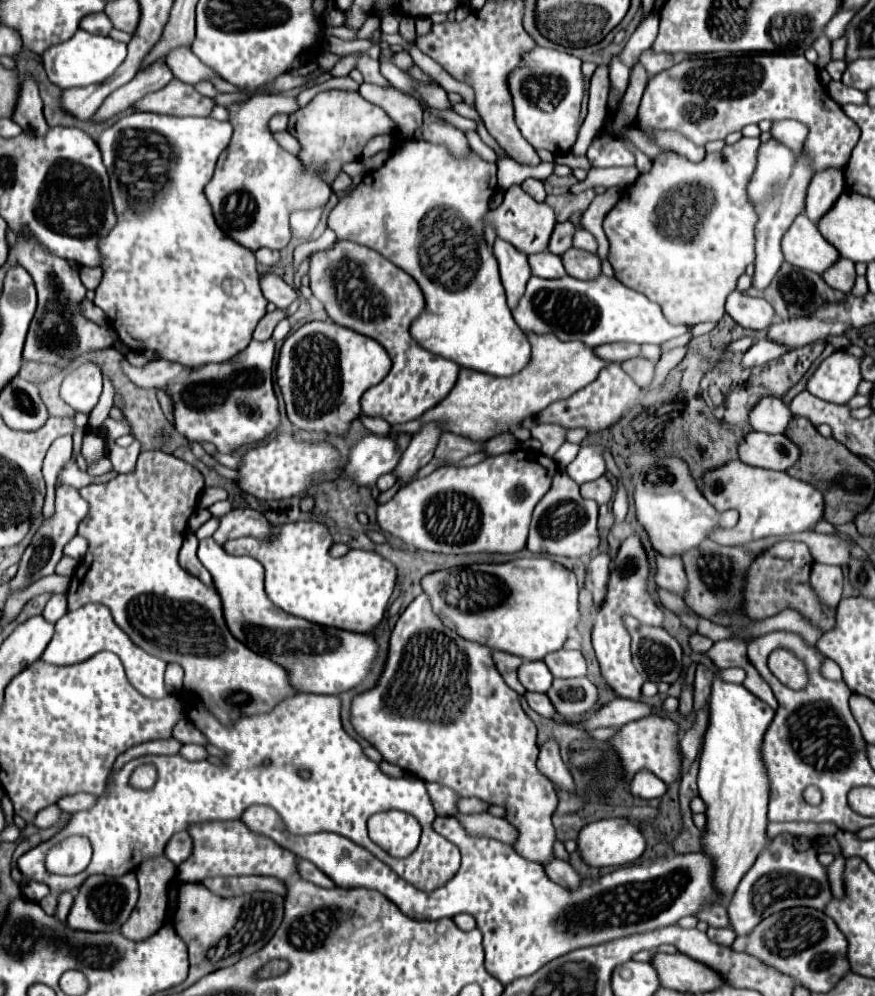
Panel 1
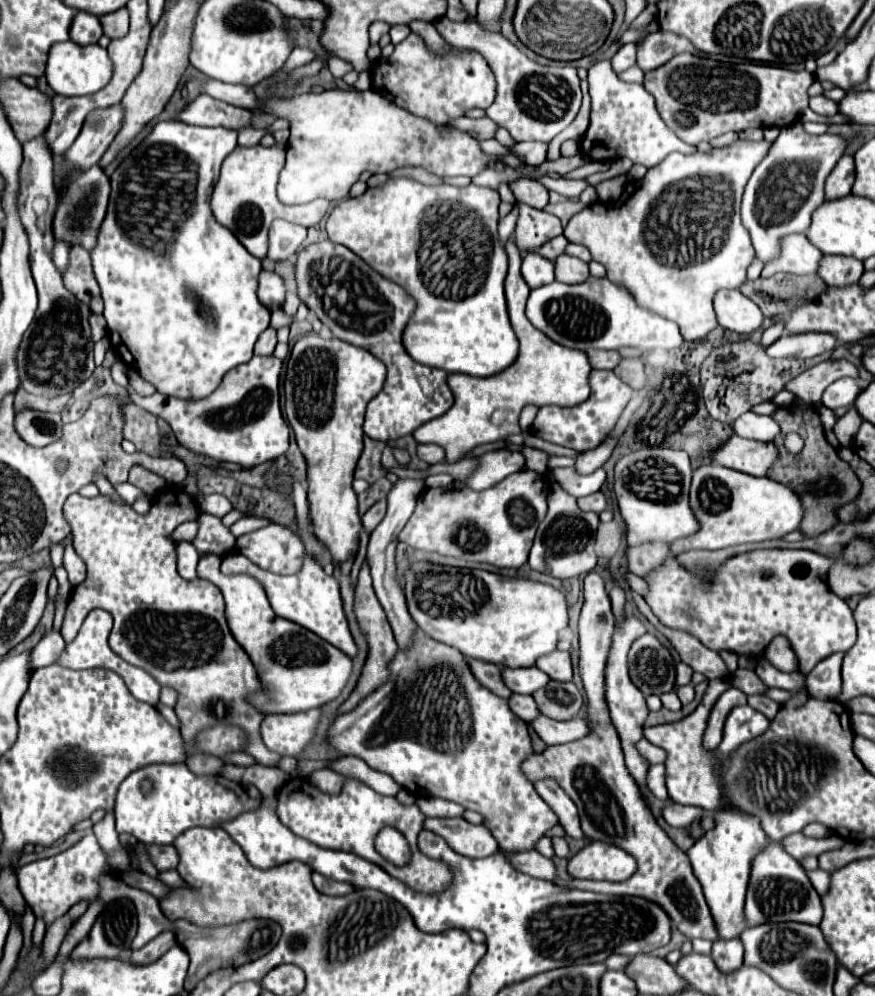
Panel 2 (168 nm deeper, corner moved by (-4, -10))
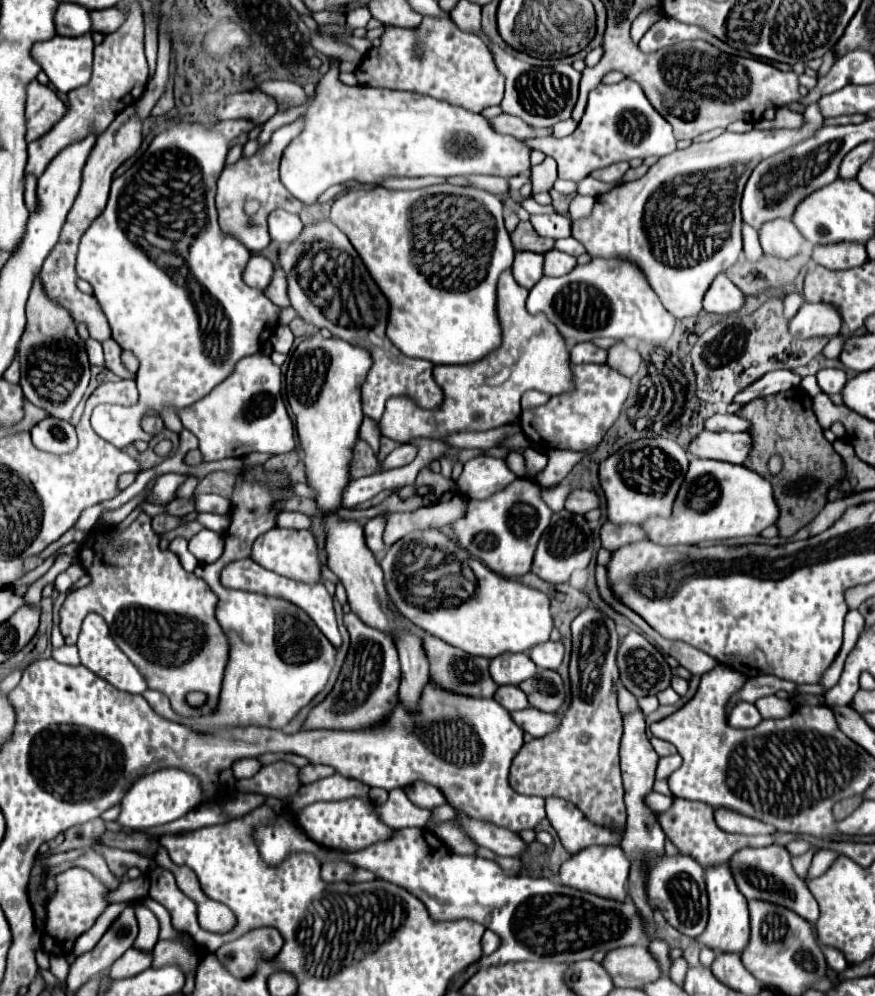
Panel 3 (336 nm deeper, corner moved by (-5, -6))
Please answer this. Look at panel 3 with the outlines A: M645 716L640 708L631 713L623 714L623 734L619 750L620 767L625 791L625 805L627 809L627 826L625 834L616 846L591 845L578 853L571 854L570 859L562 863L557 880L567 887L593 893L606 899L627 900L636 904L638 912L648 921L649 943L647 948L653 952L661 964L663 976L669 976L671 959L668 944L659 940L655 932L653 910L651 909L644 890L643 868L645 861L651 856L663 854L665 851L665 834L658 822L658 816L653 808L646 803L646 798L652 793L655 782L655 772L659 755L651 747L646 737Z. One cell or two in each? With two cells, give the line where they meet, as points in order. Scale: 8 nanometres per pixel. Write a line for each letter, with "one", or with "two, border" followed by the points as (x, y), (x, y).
A: two, border (619, 844), (630, 861), (627, 882), (628, 898)

